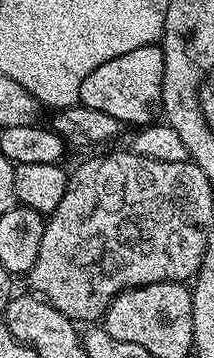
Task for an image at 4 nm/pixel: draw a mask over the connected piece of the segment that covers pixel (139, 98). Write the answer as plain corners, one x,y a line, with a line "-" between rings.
150,45
131,49
131,53
123,53
111,61
103,61
103,65
91,69
91,73
83,77
79,103
87,109
99,109
99,113
108,113
123,125
129,126
130,123
130,128
140,129
158,118
162,89
163,53
160,46

